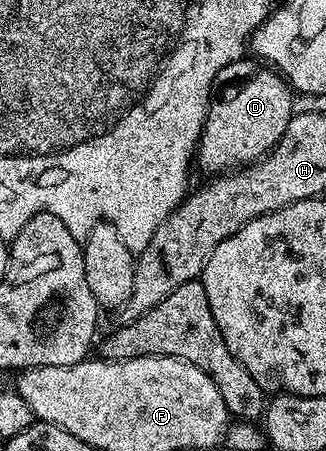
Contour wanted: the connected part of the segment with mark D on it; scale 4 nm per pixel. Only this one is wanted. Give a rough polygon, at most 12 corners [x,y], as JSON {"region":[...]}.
{"region":[[251,56],[221,68],[197,147],[207,176],[279,143],[293,91]]}

